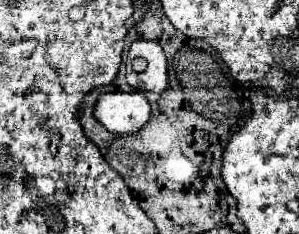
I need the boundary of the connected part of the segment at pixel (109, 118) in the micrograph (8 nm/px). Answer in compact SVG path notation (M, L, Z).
M105 92L99 96L93 116L109 132L127 136L149 120L151 108L141 92Z

